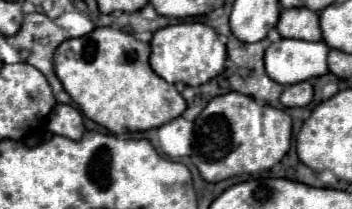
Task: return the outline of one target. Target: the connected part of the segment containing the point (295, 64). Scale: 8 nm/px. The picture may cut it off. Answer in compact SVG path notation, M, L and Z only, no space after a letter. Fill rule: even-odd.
M282 39L272 43L264 55L266 73L280 85L294 85L328 73L326 57L330 47L324 41Z

